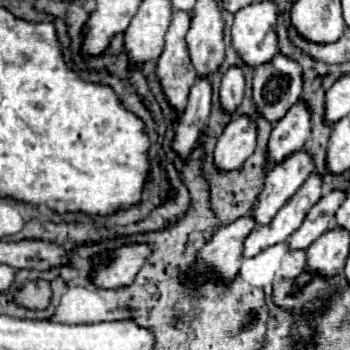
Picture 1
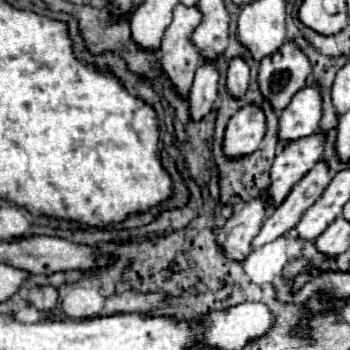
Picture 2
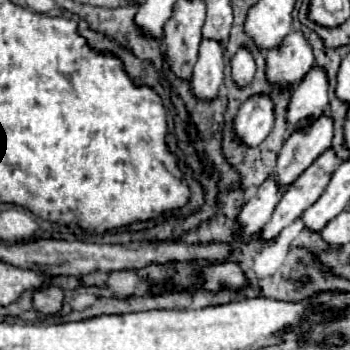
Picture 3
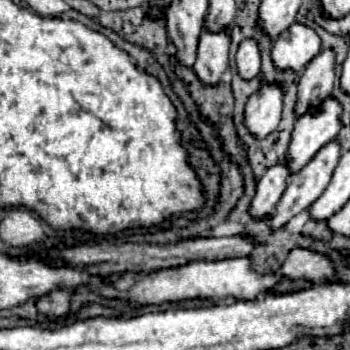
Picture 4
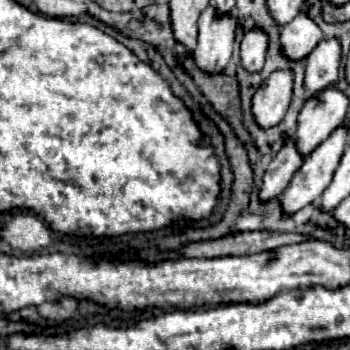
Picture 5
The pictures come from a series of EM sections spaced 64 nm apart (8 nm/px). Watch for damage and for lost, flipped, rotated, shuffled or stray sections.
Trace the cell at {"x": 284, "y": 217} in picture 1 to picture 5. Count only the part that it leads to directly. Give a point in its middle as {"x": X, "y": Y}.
{"x": 308, "y": 185}

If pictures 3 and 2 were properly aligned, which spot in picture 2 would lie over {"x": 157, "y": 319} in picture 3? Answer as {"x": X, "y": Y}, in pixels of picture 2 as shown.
{"x": 157, "y": 319}

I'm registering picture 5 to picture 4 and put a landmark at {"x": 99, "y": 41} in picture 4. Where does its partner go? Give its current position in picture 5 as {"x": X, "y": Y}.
{"x": 99, "y": 41}

